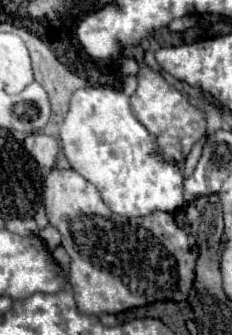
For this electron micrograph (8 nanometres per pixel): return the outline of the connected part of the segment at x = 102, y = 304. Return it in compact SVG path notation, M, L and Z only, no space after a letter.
M51 170L45 178L45 212L51 226L55 226L63 238L63 248L71 258L69 282L75 292L77 306L83 314L103 314L103 312L123 312L135 306L145 306L157 300L185 300L193 286L193 266L197 260L197 250L189 250L193 238L181 230L173 214L151 212L141 218L117 216L101 200L99 190L87 182L75 170Z

